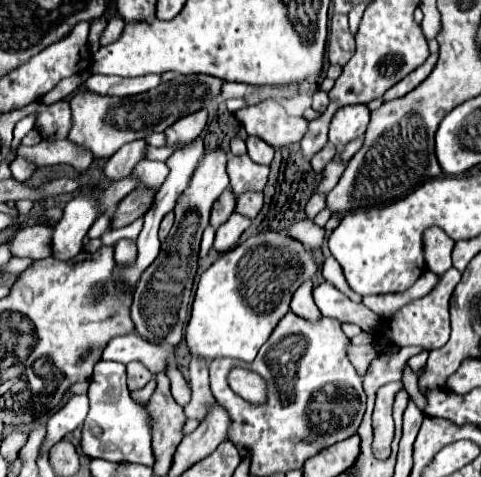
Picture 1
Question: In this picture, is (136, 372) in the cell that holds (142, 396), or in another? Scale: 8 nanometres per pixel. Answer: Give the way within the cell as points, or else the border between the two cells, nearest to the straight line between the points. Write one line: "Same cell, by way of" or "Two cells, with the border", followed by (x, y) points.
Two cells, with the border (131, 392), (139, 391), (140, 389), (142, 389), (142, 387), (145, 387), (146, 383), (149, 383), (154, 377)

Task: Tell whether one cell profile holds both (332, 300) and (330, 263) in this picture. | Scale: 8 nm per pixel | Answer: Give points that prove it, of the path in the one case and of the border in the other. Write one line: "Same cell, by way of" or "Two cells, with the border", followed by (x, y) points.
Two cells, with the border (325, 280), (344, 293), (344, 295), (347, 295), (351, 300), (355, 302), (362, 301)

